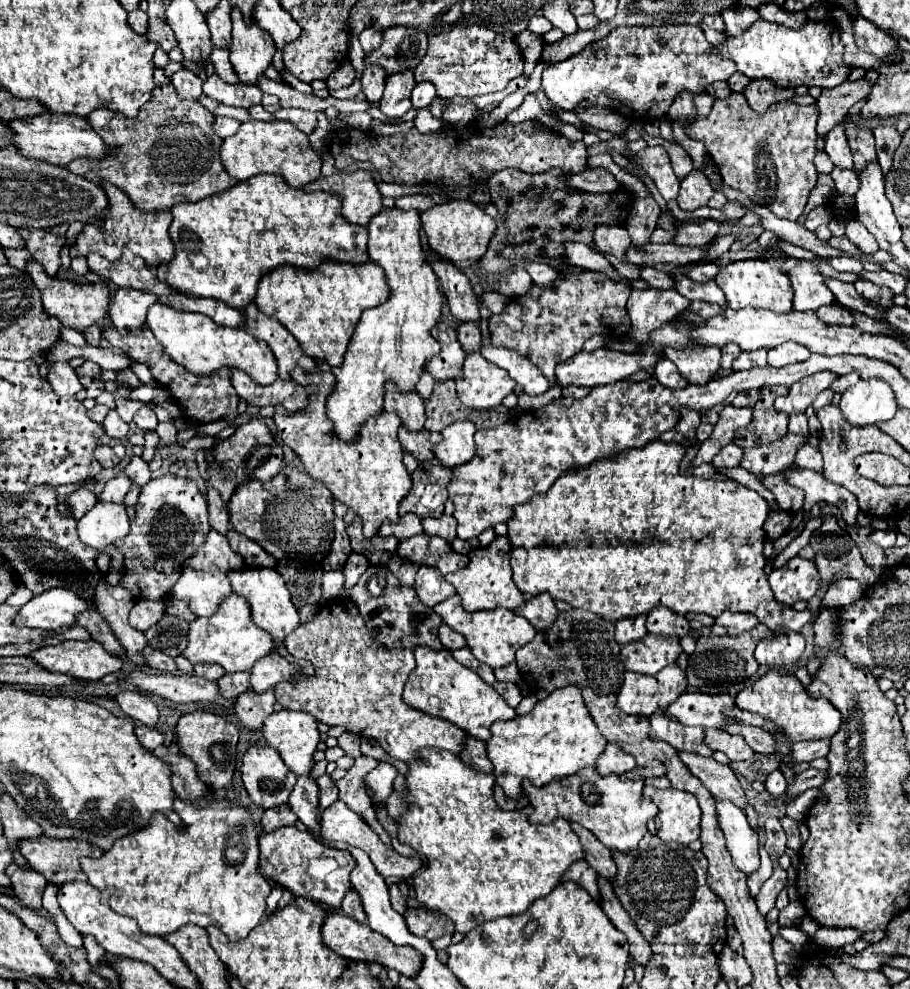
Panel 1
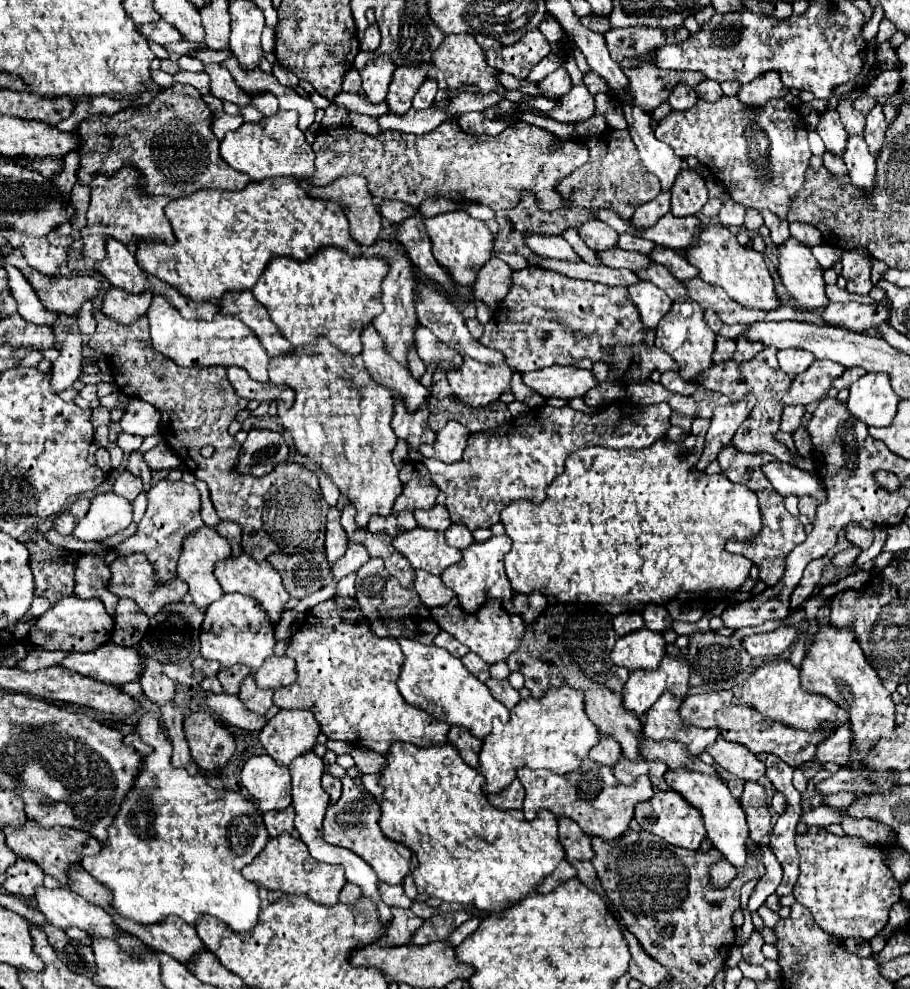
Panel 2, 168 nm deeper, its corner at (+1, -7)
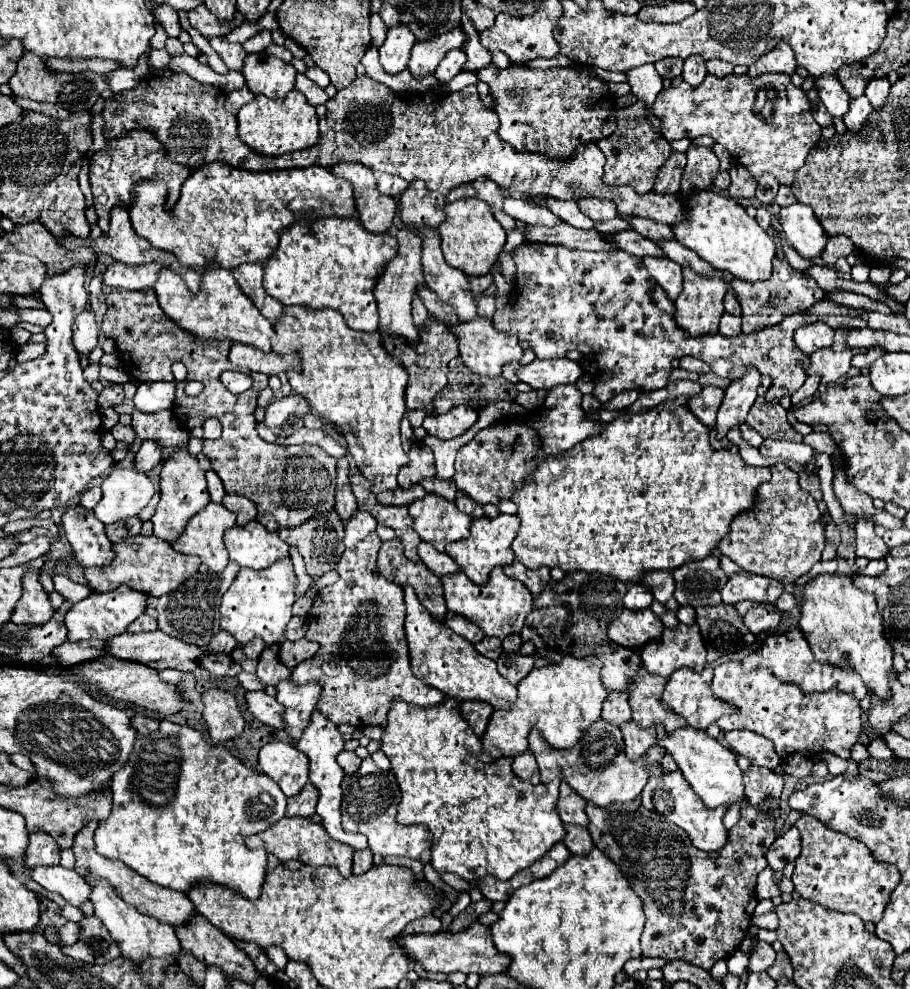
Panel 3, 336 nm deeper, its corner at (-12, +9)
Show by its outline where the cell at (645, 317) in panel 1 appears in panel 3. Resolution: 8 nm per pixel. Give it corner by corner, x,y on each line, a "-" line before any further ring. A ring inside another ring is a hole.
644,258
644,266
656,284
668,294
670,300
676,300
682,292
682,266
674,264
668,258

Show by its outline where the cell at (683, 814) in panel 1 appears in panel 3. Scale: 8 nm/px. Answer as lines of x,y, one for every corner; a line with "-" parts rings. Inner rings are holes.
678,770
664,772
660,778
650,778
646,788
642,790
642,806
666,816
666,820
684,828
688,832
690,840
694,842
694,846
700,850
716,852
726,842
726,828
722,824
726,808
714,808
714,810
706,808
702,804
702,800
698,800
698,794
690,788
690,784
686,784
682,772
678,772

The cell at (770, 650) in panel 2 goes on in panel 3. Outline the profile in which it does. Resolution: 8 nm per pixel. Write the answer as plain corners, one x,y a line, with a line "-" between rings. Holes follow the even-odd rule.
756,606
756,608
748,610
748,614
744,616
744,624
746,624
746,628
750,628
750,632
754,632
754,634
770,632
770,630
778,628
778,624
780,624
780,614
770,614
768,610
764,610
764,606

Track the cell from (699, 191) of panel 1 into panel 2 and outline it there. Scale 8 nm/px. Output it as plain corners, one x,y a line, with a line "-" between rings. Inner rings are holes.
681,170
671,188
671,214
673,216
695,216
707,202
705,180
693,170

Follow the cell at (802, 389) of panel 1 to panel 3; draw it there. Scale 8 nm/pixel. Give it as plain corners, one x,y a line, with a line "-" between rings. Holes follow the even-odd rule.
838,336
838,340
830,348
822,348
810,356
812,364
806,370
806,376
816,374
822,378
822,384
836,382
838,378
846,376
846,372
850,370
850,360
858,352
860,350
856,348
846,348
846,344
842,344
842,336

